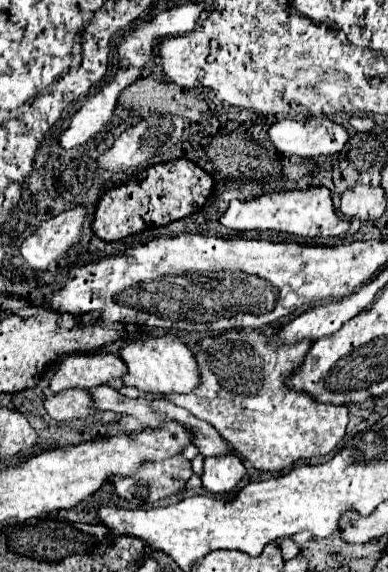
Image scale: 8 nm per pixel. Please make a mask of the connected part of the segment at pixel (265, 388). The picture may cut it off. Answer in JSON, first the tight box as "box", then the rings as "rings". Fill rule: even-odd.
{"box":[168,330,348,472],"rings":[[[230,330],[230,332],[220,332],[216,336],[206,336],[202,342],[198,342],[198,352],[196,352],[204,384],[200,384],[196,392],[184,396],[168,396],[168,400],[186,408],[196,418],[210,422],[240,456],[252,462],[254,468],[280,472],[290,468],[298,460],[330,454],[346,434],[348,408],[318,404],[306,394],[288,390],[288,386],[284,384],[284,376],[302,364],[310,344],[292,344],[292,348],[274,350],[268,348],[264,340],[266,336],[258,330]]]}

